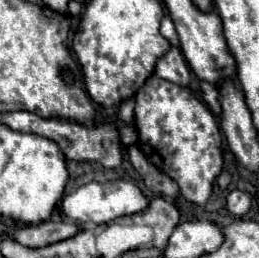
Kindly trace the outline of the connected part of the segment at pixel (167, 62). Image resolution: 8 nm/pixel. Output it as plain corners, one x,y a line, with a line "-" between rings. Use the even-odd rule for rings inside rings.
171,47
155,65
155,75
175,85
187,87
191,81
191,69
179,47

